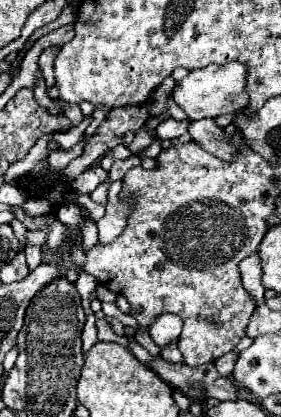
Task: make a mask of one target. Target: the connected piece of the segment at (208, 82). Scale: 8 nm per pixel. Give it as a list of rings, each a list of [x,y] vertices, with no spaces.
[[[231,61],[229,65],[207,65],[203,69],[191,71],[173,89],[173,99],[191,121],[241,113],[245,105],[249,105],[249,97],[245,97],[245,65]]]

